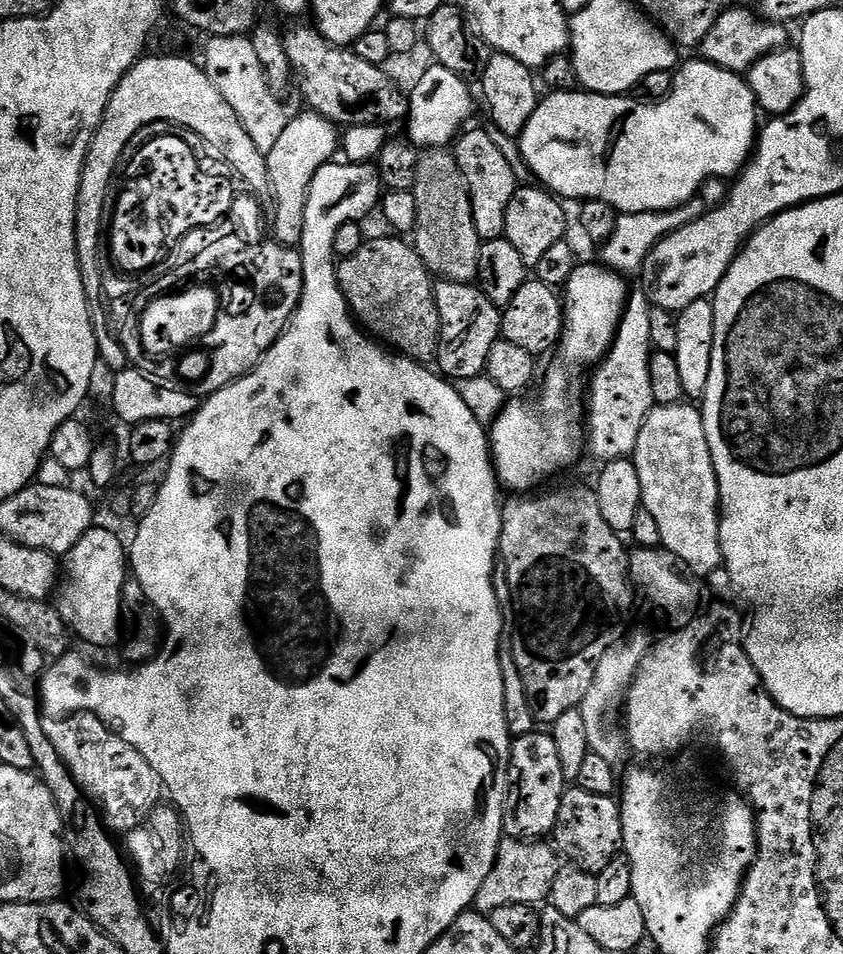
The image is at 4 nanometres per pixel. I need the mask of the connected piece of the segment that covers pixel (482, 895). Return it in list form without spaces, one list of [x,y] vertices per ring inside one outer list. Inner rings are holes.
[[[511,838],[501,840],[494,870],[490,870],[490,878],[482,882],[482,890],[476,895],[475,911],[491,914],[502,906],[543,905],[551,897],[554,878],[561,867],[561,857],[551,843]]]

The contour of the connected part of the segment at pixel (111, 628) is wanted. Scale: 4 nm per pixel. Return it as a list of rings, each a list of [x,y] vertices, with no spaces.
[[[93,526],[78,540],[65,559],[66,581],[56,592],[56,609],[64,625],[90,646],[102,648],[119,639],[122,630],[121,594],[128,579],[128,552],[117,534]]]

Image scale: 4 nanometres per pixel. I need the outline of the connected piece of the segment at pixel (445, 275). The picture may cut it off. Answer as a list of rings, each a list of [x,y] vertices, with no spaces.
[[[444,148],[425,151],[420,158],[418,178],[411,192],[418,202],[414,247],[433,277],[471,284],[479,277],[482,243],[472,209],[472,195],[455,155]]]

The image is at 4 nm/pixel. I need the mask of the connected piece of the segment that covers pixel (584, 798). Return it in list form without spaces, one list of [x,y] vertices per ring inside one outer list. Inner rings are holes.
[[[578,786],[569,787],[558,812],[554,844],[563,859],[575,867],[593,874],[606,870],[610,862],[618,859],[624,846],[619,803],[611,796],[590,794]]]

